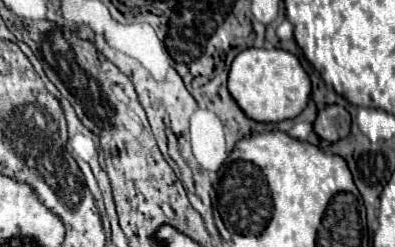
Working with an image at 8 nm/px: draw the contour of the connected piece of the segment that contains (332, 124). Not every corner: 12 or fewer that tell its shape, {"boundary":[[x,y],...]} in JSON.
{"boundary":[[341,105],[317,113],[319,139],[335,143],[349,135],[351,115]]}

